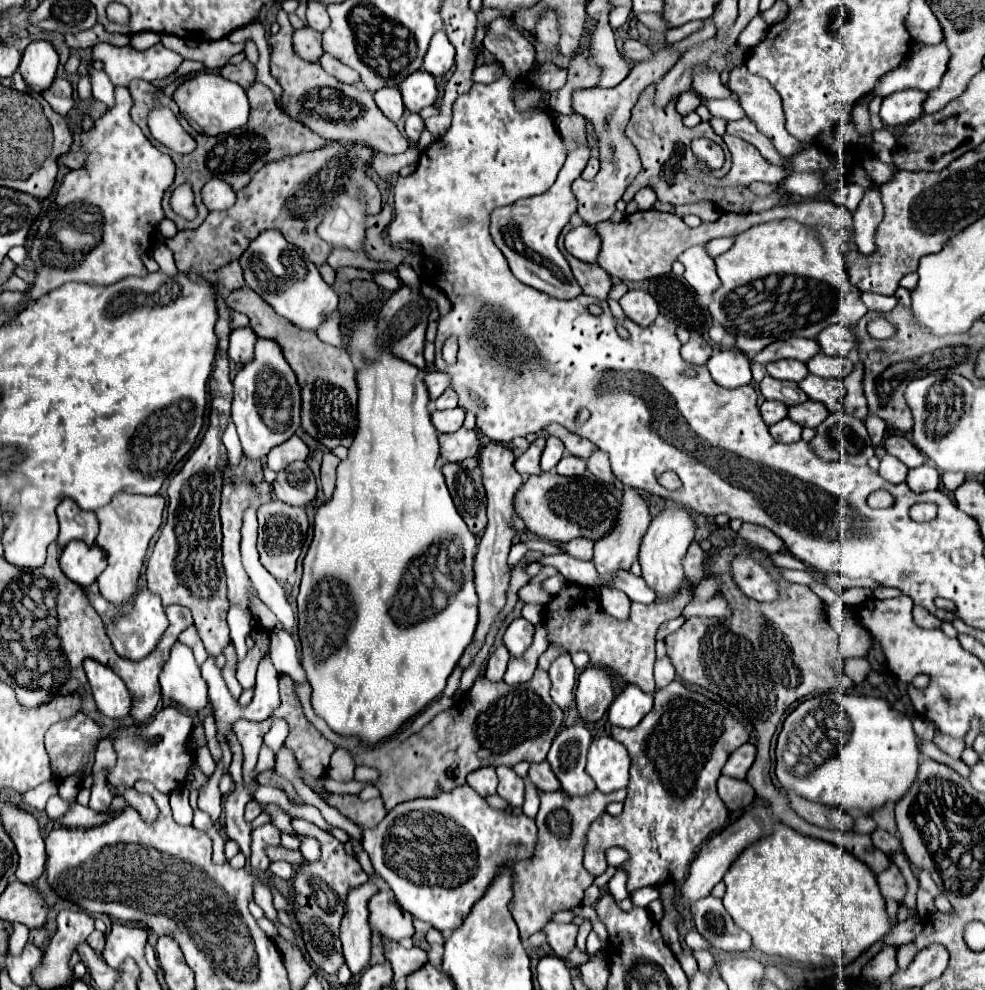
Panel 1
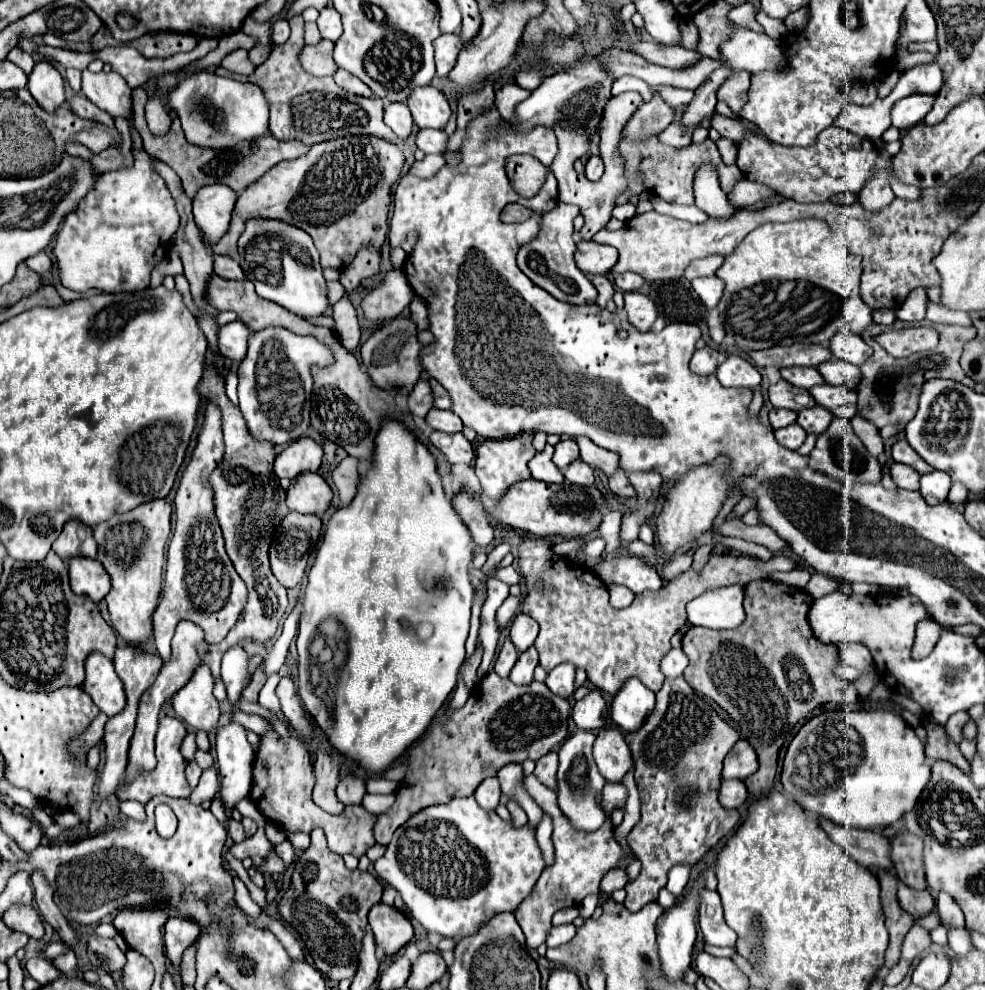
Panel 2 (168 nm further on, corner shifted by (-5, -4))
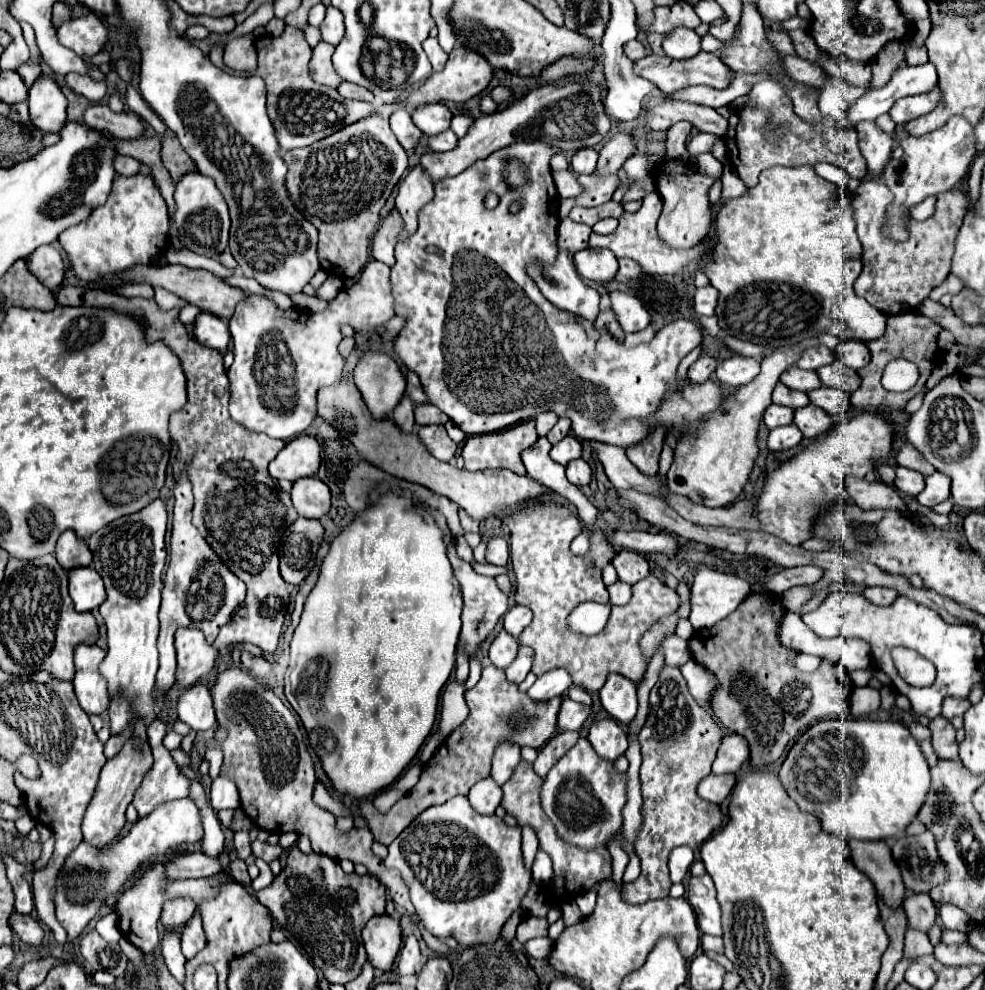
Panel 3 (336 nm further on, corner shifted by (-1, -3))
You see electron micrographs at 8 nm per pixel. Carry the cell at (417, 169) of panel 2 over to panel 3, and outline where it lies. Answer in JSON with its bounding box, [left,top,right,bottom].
[397,165,435,241]

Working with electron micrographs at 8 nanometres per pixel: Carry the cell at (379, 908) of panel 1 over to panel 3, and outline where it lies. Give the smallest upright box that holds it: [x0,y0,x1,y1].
[363,915,401,973]

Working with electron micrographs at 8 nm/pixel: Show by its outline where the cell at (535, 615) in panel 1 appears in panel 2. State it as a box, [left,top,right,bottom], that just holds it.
[593,556,663,596]

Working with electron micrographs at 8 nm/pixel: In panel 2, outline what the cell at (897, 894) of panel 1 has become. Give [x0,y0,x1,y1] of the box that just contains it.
[897,884,935,916]

